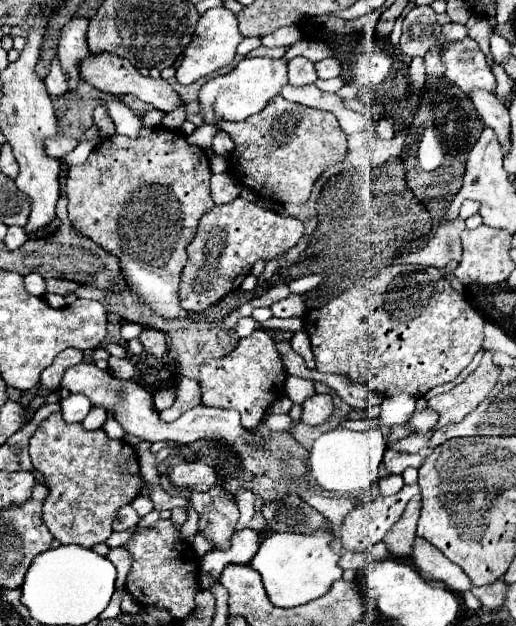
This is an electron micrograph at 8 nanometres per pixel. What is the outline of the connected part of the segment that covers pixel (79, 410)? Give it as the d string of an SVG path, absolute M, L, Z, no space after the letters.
M68 395L66 399L62 399L62 415L66 423L80 423L92 409L92 403L88 401L88 397L84 395Z

